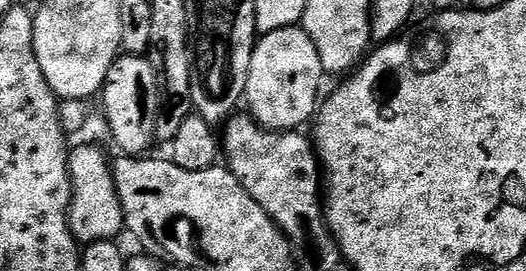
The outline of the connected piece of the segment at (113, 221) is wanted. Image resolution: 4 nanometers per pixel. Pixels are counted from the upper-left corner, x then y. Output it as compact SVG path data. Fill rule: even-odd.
M83 143L79 148L72 150L70 152L71 160L69 161L69 173L71 174L71 211L68 213L69 217L69 225L71 226L71 231L74 233L76 239L79 240L80 244L86 245L88 243L96 243L97 241L115 241L120 237L119 234L124 234L125 224L123 221L123 210L121 209L121 201L119 200L119 194L117 193L117 189L115 188L115 178L113 177L113 173L111 172L111 168L113 166L112 160L109 158L107 160L107 155L102 151L99 147L94 147L91 143Z

